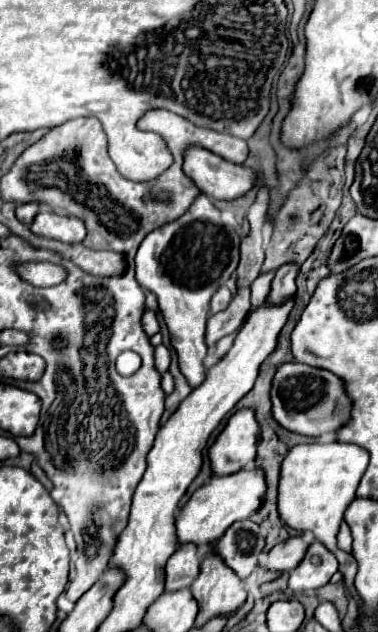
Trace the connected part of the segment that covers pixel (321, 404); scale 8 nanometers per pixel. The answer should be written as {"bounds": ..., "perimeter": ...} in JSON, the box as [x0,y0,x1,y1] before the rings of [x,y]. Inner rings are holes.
{"bounds":[271,362,351,436],"perimeter":[[[299,362],[281,364],[273,378],[271,388],[273,418],[287,430],[303,436],[335,436],[337,428],[345,426],[351,418],[351,398],[345,390],[345,382],[333,372],[313,368]]]}

